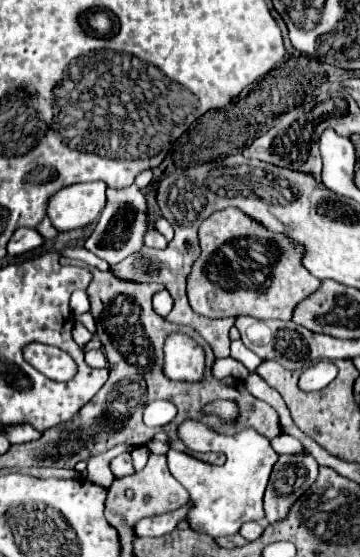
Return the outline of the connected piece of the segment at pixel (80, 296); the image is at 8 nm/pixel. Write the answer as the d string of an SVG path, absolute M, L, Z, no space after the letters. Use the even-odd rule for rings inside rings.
M81 290L81 292L73 292L71 294L71 310L73 314L81 314L81 312L89 312L89 298L87 298L87 292Z

